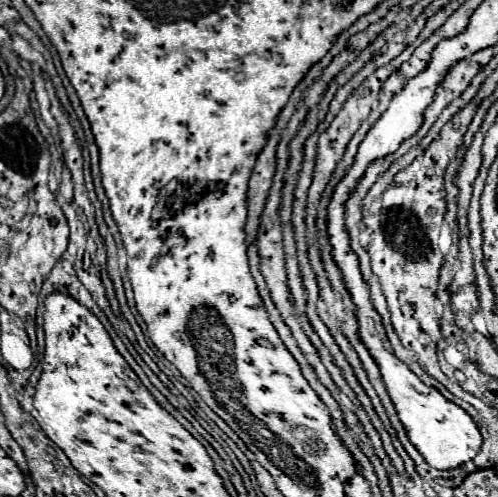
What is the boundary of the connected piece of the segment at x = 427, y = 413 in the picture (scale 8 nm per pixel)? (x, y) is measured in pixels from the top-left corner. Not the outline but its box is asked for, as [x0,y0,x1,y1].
[343,271,481,469]

